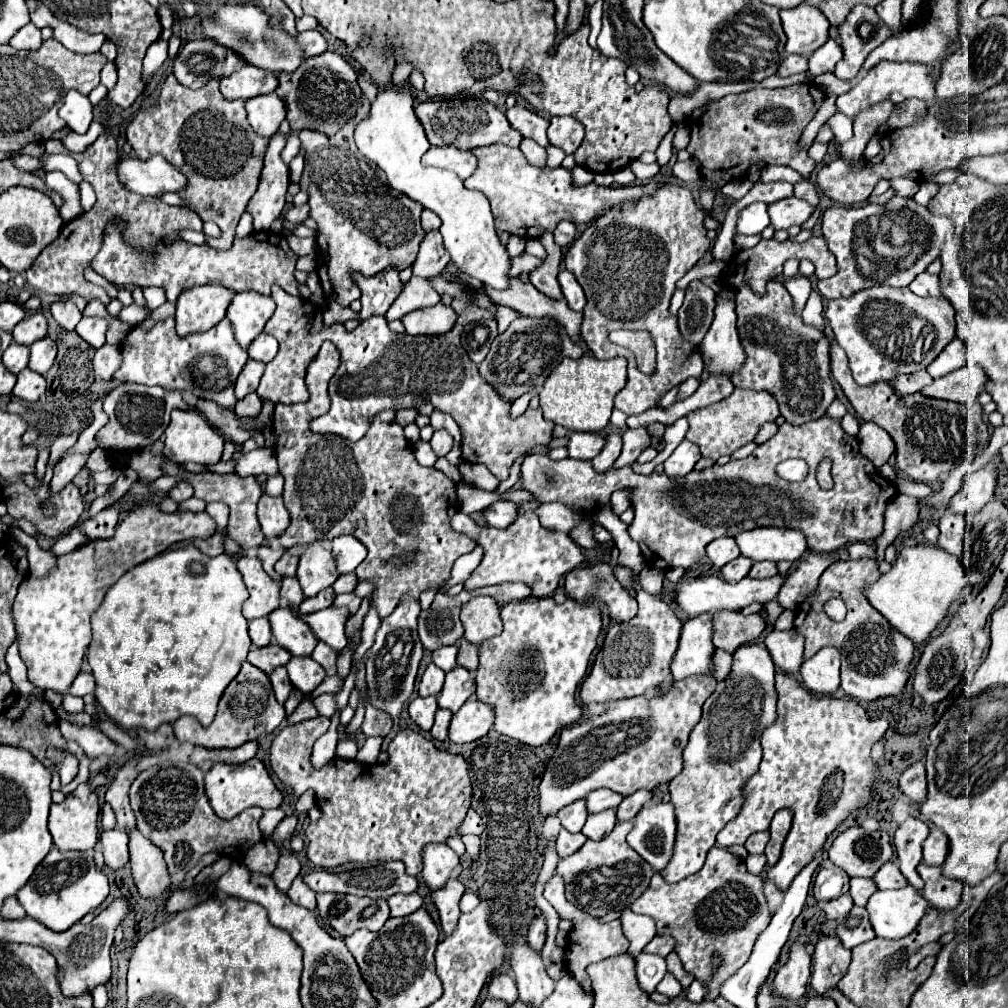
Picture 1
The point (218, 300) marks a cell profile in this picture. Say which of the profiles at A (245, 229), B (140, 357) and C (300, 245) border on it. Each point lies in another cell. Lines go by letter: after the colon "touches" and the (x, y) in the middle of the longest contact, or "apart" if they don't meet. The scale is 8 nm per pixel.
A: apart
B: touches (195, 331)
C: apart

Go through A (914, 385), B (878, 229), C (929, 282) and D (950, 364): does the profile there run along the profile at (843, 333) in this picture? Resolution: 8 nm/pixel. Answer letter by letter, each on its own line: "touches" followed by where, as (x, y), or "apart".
A: touches (906, 374)
B: touches (869, 287)
C: touches (923, 296)
D: touches (939, 353)

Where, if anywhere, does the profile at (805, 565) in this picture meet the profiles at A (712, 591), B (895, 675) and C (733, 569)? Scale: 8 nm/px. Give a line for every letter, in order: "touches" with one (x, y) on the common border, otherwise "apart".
A: touches (780, 586)
B: touches (820, 576)
C: apart

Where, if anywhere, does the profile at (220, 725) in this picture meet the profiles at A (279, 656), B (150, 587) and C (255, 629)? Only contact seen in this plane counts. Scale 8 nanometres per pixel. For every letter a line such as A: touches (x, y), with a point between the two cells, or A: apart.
A: touches (257, 667)
B: touches (217, 703)
C: apart

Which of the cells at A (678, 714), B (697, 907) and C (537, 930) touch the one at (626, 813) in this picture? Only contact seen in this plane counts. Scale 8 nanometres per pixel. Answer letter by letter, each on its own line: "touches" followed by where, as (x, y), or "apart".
A: touches (638, 789)
B: apart
C: apart

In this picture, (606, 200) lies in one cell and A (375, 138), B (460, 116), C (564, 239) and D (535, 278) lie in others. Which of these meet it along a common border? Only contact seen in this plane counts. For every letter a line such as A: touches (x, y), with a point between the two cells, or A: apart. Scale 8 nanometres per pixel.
A: touches (488, 201)
B: touches (496, 143)
C: touches (564, 219)
D: touches (545, 232)

